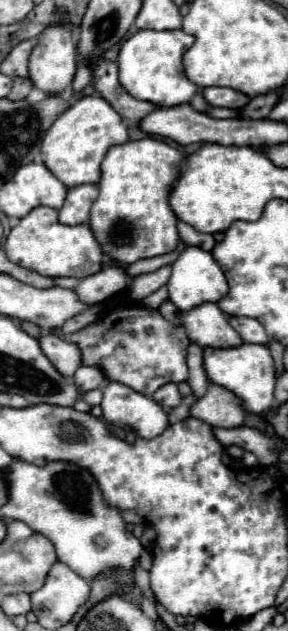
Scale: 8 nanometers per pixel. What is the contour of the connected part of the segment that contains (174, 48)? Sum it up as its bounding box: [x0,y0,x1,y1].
[119,31,197,107]

